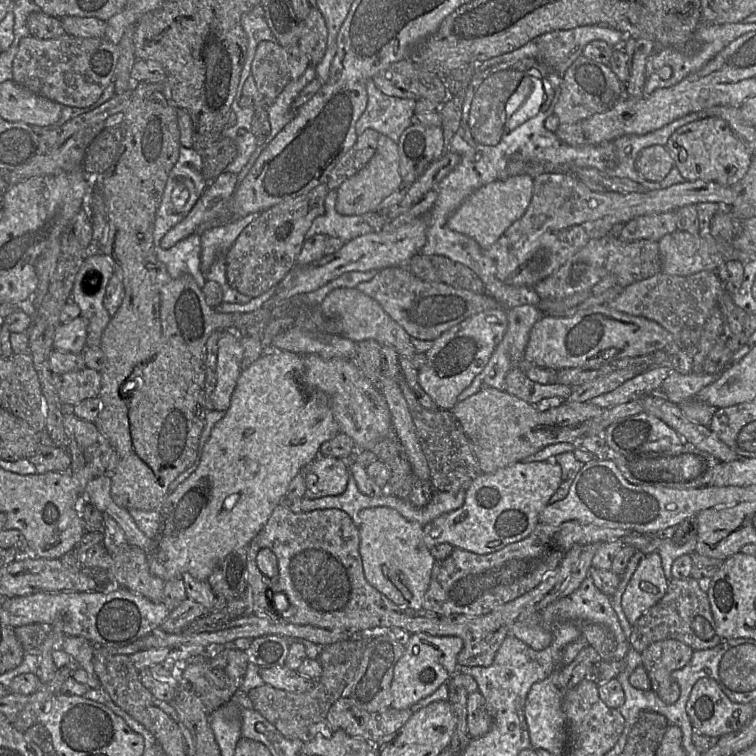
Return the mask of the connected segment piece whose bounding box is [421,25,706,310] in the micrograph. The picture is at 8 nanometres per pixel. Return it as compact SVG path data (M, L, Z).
M584 25L570 30L556 30L544 33L527 42L522 47L490 58L476 64L474 75L466 88L463 114L460 125L454 134L448 151L461 156L460 163L438 184L438 197L431 210L427 213L427 242L421 249L425 255L443 255L454 262L464 264L473 270L484 284L484 293L493 297L507 310L521 305L534 305L540 302L540 297L532 286L512 286L500 281L496 276L494 260L484 254L484 249L472 238L456 232L447 226L450 215L475 190L494 181L505 180L512 176L529 175L533 179L543 173L571 173L577 168L596 168L602 173L619 178L629 178L640 183L647 191L666 188L681 183L685 179L674 165L660 181L644 179L635 168L639 152L652 145L666 145L670 135L679 127L702 118L706 113L693 112L644 135L627 134L613 141L578 147L563 143L555 134L545 128L545 120L554 111L554 106L560 94L560 84L565 71L580 56L584 47L595 40L602 40L610 46L620 47L626 39L622 32L606 25Z

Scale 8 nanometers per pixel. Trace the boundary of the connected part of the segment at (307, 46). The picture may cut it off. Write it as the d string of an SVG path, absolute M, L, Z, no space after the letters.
M311 7L303 21L303 32L298 42L309 56L310 62L317 65L323 59L327 48L328 29L325 19L317 7Z

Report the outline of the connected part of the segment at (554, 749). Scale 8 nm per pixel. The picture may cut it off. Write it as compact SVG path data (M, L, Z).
M559 669L544 680L534 683L527 695L524 708L531 748L543 749L554 755L563 754L567 743L567 723L562 709L564 693L558 687L558 675Z

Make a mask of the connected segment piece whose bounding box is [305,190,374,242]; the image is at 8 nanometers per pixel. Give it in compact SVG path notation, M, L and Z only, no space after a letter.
M330 190L325 199L325 212L318 216L306 233L306 239L317 234L336 237L348 242L360 235L373 232L363 215L344 216L336 211L337 190Z

